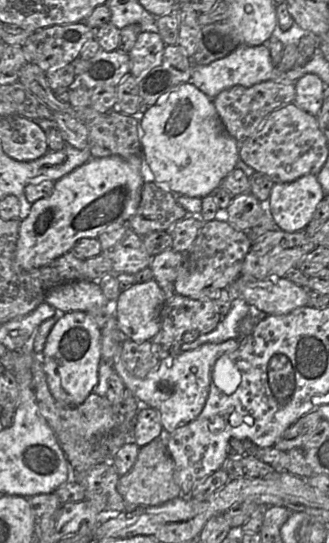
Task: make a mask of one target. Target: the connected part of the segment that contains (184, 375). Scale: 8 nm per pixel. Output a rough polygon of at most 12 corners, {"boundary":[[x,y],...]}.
{"boundary":[[238,339],[160,360],[145,378],[118,351],[113,369],[141,406],[160,412],[164,436],[193,421],[215,362]]}

